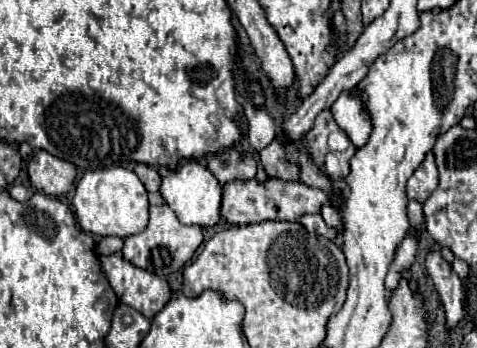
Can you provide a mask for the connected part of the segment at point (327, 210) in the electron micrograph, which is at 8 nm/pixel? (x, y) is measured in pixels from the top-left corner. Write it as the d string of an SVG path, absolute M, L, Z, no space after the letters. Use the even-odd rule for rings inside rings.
M323 205L321 215L323 215L323 219L325 219L327 225L331 225L331 227L339 227L339 229L341 229L341 225L343 225L343 217L341 217L341 211L339 211L337 207L333 207L333 205Z

